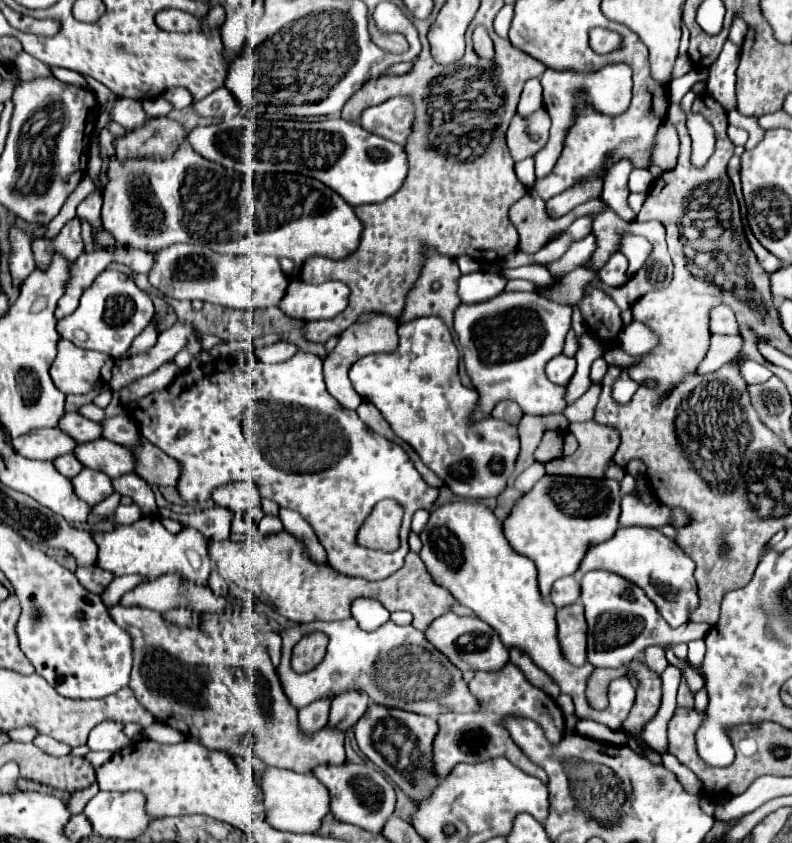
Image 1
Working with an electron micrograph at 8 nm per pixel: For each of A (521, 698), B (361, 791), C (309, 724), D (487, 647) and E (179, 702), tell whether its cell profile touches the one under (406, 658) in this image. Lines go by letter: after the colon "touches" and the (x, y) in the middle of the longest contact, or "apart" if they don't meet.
A: touches (464, 713)
B: apart
C: touches (315, 700)
D: touches (442, 652)
E: touches (284, 691)

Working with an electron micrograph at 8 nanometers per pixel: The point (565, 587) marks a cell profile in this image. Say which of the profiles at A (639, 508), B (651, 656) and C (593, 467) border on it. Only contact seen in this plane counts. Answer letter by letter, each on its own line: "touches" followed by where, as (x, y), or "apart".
A: apart
B: apart
C: apart

